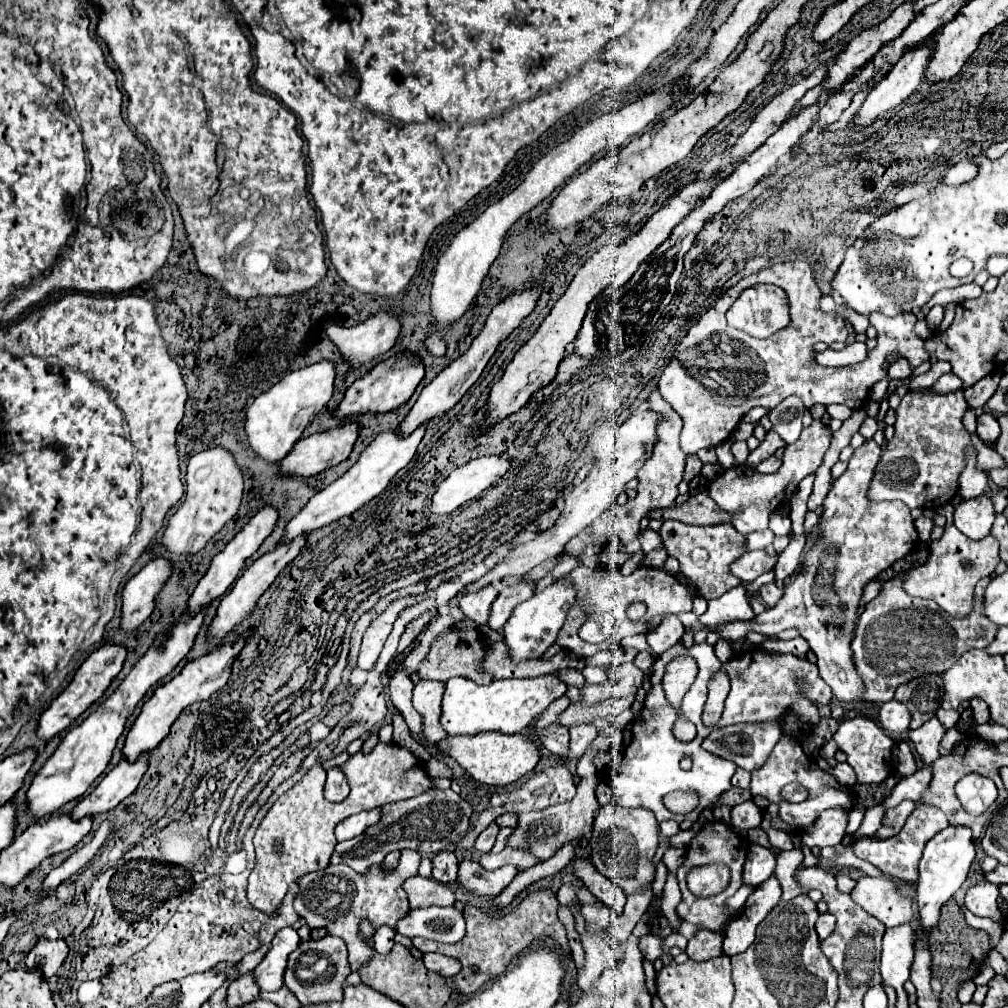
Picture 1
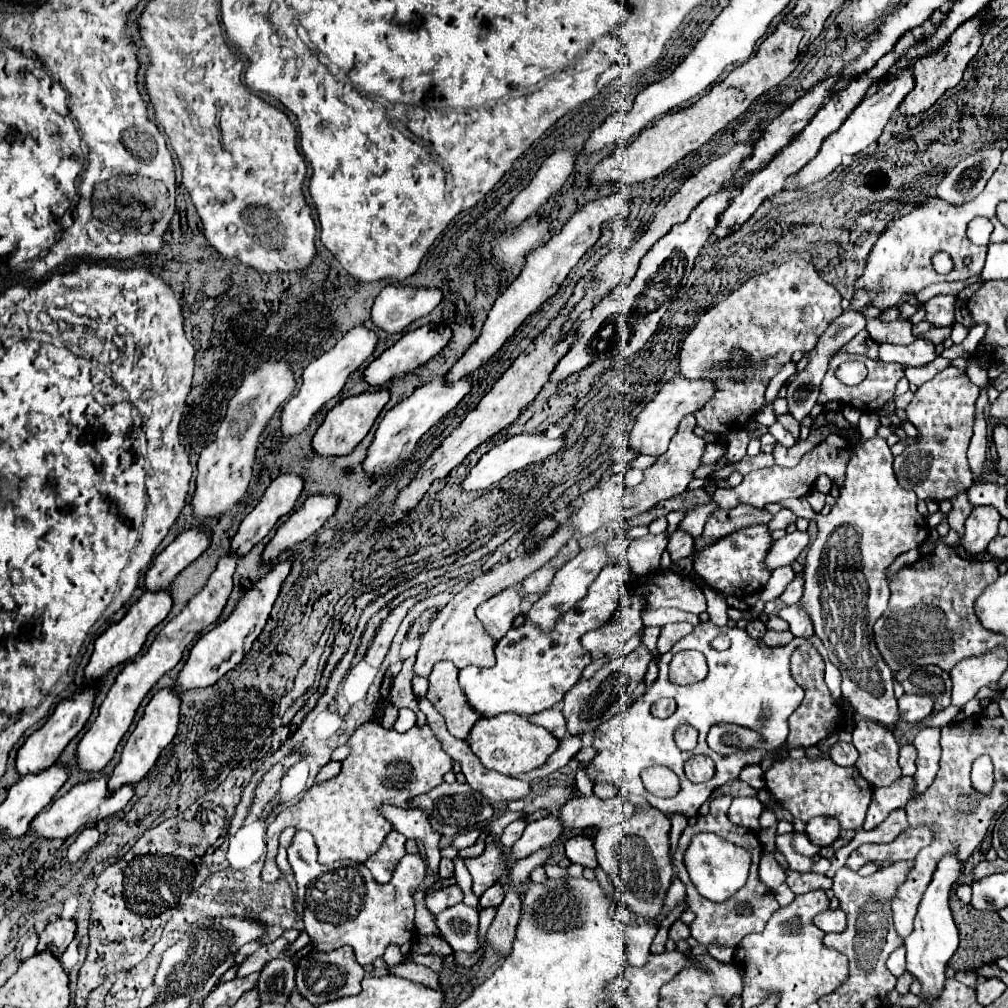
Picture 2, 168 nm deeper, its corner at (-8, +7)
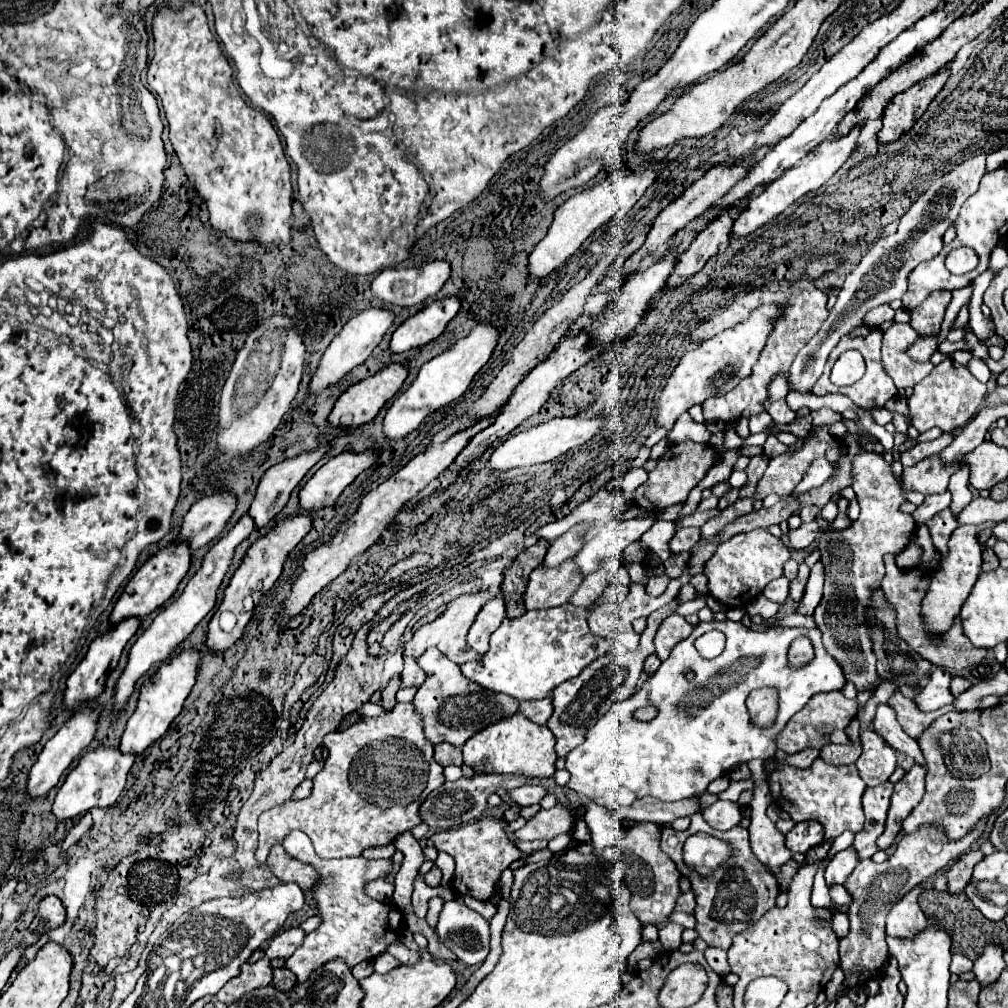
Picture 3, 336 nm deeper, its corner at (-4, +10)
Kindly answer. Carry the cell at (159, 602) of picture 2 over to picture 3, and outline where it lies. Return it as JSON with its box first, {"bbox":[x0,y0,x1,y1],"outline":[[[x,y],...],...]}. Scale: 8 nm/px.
{"bbox":[110,544,190,628],"outline":[[[168,544],[164,550],[160,550],[156,556],[152,556],[126,584],[120,598],[114,604],[114,610],[110,614],[110,628],[118,626],[118,622],[126,618],[146,618],[150,612],[160,608],[178,588],[180,580],[186,576],[190,566],[190,548],[186,544]]]}

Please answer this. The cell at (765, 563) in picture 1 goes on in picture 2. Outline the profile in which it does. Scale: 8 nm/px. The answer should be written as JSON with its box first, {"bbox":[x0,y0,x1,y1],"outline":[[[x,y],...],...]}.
{"bbox":[766,531,810,569],"outline":[[[794,531],[794,533],[786,533],[782,539],[778,539],[772,549],[766,555],[766,565],[770,569],[782,567],[782,565],[790,565],[796,561],[796,557],[806,549],[806,545],[810,543],[810,535],[808,531]]]}

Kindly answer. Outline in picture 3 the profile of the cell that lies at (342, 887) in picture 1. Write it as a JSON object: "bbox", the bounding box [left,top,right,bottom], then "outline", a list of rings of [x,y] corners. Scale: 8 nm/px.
{"bbox":[284,830,402,982],"outline":[[[292,830],[284,842],[284,850],[304,862],[310,864],[316,874],[316,886],[314,886],[314,904],[316,912],[322,918],[320,926],[306,934],[302,946],[286,960],[286,968],[292,970],[298,976],[298,982],[304,982],[310,974],[310,970],[322,966],[330,958],[344,958],[348,966],[356,966],[362,960],[372,960],[378,954],[386,952],[386,948],[400,940],[402,926],[402,912],[392,902],[378,902],[370,896],[366,896],[366,884],[378,878],[386,878],[392,872],[392,860],[366,860],[362,856],[358,858],[340,858],[340,860],[322,860],[314,854],[310,838],[302,830]]]}

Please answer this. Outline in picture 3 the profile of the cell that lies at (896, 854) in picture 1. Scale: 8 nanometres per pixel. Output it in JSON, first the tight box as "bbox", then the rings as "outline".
{"bbox":[826,846,858,884],"outline":[[[850,846],[850,848],[846,848],[846,850],[842,850],[842,852],[838,852],[832,860],[830,860],[830,864],[828,864],[828,868],[826,868],[826,884],[844,884],[844,880],[848,878],[848,874],[856,868],[856,864],[858,864],[858,852],[854,850],[854,846]]]}

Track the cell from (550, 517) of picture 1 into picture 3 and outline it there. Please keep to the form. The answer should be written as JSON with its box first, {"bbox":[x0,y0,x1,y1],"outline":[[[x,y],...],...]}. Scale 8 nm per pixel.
{"bbox":[502,540,550,618],"outline":[[[538,540],[534,546],[522,550],[522,554],[516,556],[512,566],[504,572],[504,582],[502,582],[502,594],[506,598],[506,612],[508,618],[522,616],[526,608],[522,606],[522,594],[526,590],[526,582],[530,572],[540,566],[550,542],[548,540]]]}

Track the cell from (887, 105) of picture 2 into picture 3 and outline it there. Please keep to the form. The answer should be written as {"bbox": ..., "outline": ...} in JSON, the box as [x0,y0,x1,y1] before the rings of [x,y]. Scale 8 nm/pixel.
{"bbox":[732,124,864,236],"outline":[[[858,124],[854,126],[846,136],[838,136],[838,134],[832,134],[830,138],[826,138],[826,142],[818,144],[814,150],[810,150],[810,154],[806,154],[796,166],[788,168],[778,180],[774,180],[772,184],[766,186],[766,190],[762,190],[758,196],[752,198],[750,206],[746,210],[742,210],[742,214],[738,214],[736,222],[734,222],[734,228],[732,228],[732,236],[748,236],[750,232],[754,232],[756,228],[764,226],[766,222],[770,222],[772,218],[776,218],[780,212],[784,212],[794,200],[798,200],[800,196],[808,194],[808,192],[816,192],[822,184],[826,184],[832,174],[850,158],[850,154],[854,152],[856,148],[856,142],[858,142],[858,136],[862,132],[862,126],[864,124]]]}

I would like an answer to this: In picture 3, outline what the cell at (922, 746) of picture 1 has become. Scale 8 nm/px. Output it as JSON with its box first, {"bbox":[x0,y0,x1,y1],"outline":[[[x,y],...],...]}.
{"bbox":[878,762,928,850],"outline":[[[914,762],[914,766],[906,772],[906,776],[900,782],[896,782],[896,788],[894,788],[894,794],[892,794],[892,804],[890,804],[890,810],[888,810],[886,830],[884,830],[882,838],[878,838],[880,850],[886,850],[892,844],[896,834],[902,830],[902,820],[922,800],[926,774],[928,774],[926,768],[918,762]]]}

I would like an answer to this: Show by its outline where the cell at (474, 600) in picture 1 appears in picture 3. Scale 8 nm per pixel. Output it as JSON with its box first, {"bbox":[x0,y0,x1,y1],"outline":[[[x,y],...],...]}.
{"bbox":[468,594,506,654],"outline":[[[498,594],[496,598],[488,600],[482,610],[478,612],[470,632],[468,632],[468,644],[484,654],[488,650],[488,644],[490,644],[490,636],[492,632],[502,624],[502,620],[506,618],[506,604],[504,604],[504,596]]]}

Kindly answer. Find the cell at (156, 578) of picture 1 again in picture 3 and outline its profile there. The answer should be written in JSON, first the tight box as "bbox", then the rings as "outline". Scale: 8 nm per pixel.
{"bbox":[174,494,236,550],"outline":[[[212,494],[198,500],[184,516],[182,532],[174,544],[186,542],[190,550],[198,550],[212,542],[226,526],[236,508],[232,494]]]}

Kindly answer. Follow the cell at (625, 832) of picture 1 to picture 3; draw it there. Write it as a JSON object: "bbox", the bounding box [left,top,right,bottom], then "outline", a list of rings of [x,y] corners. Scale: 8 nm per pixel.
{"bbox":[618,822,680,926],"outline":[[[638,822],[630,826],[618,844],[618,866],[624,870],[624,884],[632,894],[630,908],[640,922],[654,926],[666,922],[674,910],[676,898],[680,896],[680,872],[660,848],[660,826],[654,822]]]}

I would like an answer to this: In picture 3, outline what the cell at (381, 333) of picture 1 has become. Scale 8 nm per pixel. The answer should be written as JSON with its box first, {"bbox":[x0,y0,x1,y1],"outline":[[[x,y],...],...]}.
{"bbox":[372,260,450,308],"outline":[[[434,260],[422,268],[384,268],[372,282],[372,294],[390,306],[410,308],[440,292],[450,278],[450,264]]]}

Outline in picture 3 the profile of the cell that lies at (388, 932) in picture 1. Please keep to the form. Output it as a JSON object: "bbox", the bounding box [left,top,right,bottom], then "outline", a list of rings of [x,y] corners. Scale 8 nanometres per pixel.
{"bbox":[374,952,400,974],"outline":[[[384,952],[384,954],[380,954],[378,958],[374,958],[374,970],[378,972],[378,974],[386,974],[388,970],[392,970],[392,968],[396,968],[400,962],[394,958],[394,956],[390,956],[388,952]]]}

